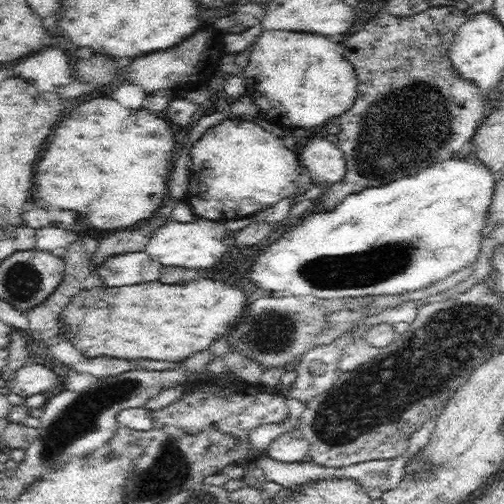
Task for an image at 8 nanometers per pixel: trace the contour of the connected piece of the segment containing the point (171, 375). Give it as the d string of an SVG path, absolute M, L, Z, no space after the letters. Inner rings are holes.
M134 369L117 375L106 375L99 377L98 380L88 388L84 388L82 392L74 392L74 390L64 390L59 394L45 400L42 404L42 413L39 420L40 428L37 429L36 438L28 443L24 450L24 458L16 463L16 468L11 468L4 476L6 480L14 478L22 484L22 495L25 495L30 488L34 488L38 482L50 478L52 472L58 472L66 466L70 466L70 462L74 460L85 460L90 457L94 450L102 448L112 436L112 432L116 428L115 414L125 408L138 408L142 406L148 399L158 396L162 390L176 387L177 385L186 384L181 370L162 370L155 371L150 369Z

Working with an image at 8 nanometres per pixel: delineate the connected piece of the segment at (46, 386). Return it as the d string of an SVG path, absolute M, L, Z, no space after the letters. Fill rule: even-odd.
M38 360L37 362L30 361L19 368L6 386L11 392L27 397L48 392L50 388L56 387L61 382L61 378L48 365L45 366L41 360Z

